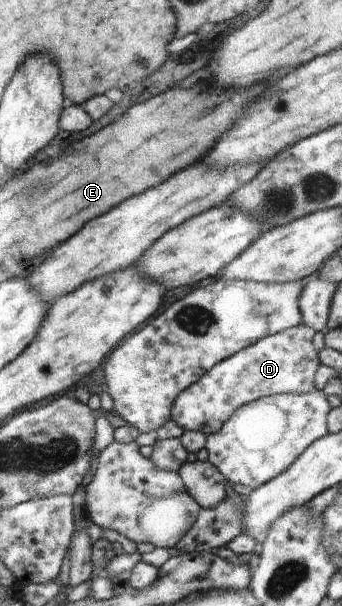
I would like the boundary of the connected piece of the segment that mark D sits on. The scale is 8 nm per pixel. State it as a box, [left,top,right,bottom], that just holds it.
[171,323,321,436]

